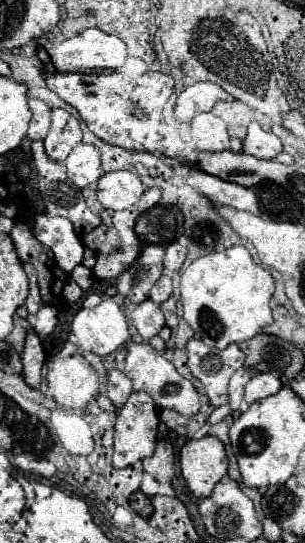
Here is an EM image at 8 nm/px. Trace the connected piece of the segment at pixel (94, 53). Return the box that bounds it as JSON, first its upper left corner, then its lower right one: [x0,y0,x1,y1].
[42,27,128,73]

